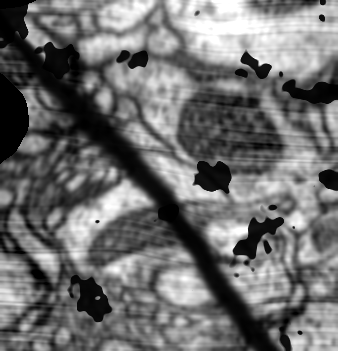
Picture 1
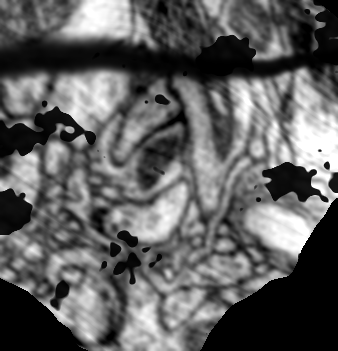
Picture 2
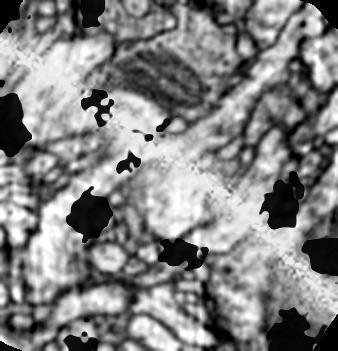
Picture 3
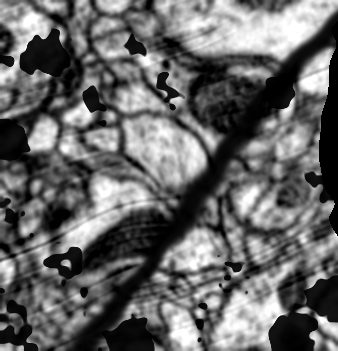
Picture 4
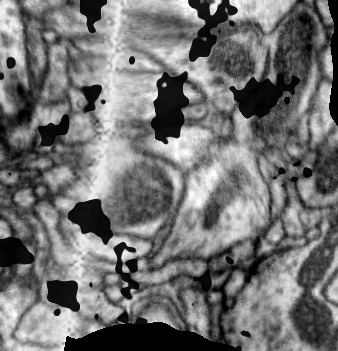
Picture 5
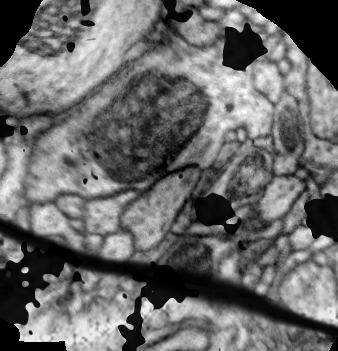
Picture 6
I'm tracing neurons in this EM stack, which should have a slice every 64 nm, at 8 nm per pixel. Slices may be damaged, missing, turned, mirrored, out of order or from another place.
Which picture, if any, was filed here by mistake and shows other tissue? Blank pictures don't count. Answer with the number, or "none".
3

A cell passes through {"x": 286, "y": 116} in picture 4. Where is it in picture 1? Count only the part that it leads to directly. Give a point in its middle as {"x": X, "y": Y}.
{"x": 314, "y": 117}

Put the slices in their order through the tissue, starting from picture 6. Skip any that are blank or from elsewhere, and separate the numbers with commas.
6, 1, 4, 5, 2

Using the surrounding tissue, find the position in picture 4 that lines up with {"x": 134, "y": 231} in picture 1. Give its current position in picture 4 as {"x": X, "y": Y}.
{"x": 109, "y": 245}

